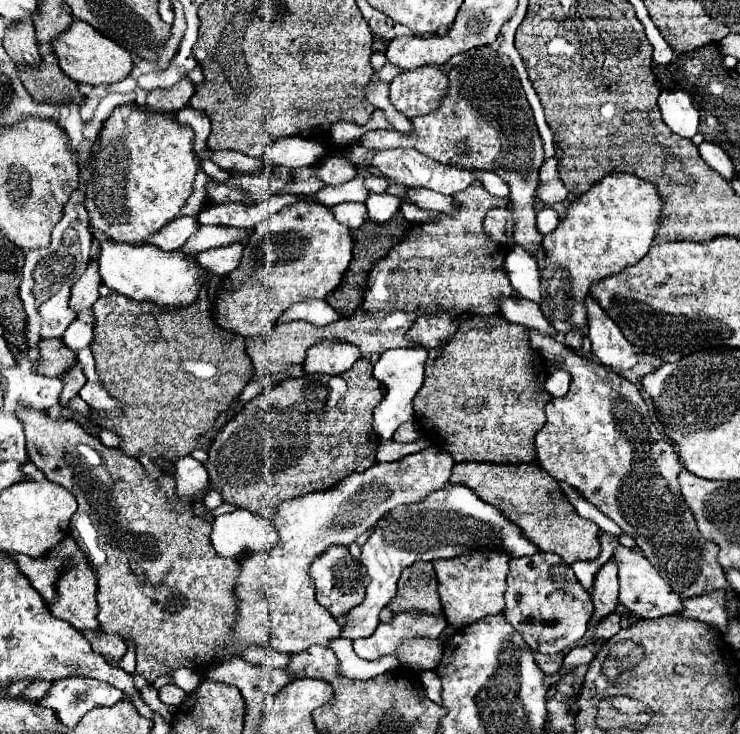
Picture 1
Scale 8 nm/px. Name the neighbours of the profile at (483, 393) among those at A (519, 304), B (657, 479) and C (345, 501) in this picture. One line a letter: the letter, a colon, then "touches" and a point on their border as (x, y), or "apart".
A: touches (513, 322)
B: touches (539, 430)
C: touches (444, 450)

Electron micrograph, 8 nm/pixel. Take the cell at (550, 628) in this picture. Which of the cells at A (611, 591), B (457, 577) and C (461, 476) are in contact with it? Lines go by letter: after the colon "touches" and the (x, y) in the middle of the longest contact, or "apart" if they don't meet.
A: touches (592, 611)
B: touches (506, 584)
C: touches (557, 556)

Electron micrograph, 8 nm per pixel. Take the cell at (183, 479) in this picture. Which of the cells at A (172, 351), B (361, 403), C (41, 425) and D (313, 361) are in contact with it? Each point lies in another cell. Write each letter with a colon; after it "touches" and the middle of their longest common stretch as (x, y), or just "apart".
A: touches (180, 456)
B: touches (207, 476)
C: touches (176, 494)
D: apart

